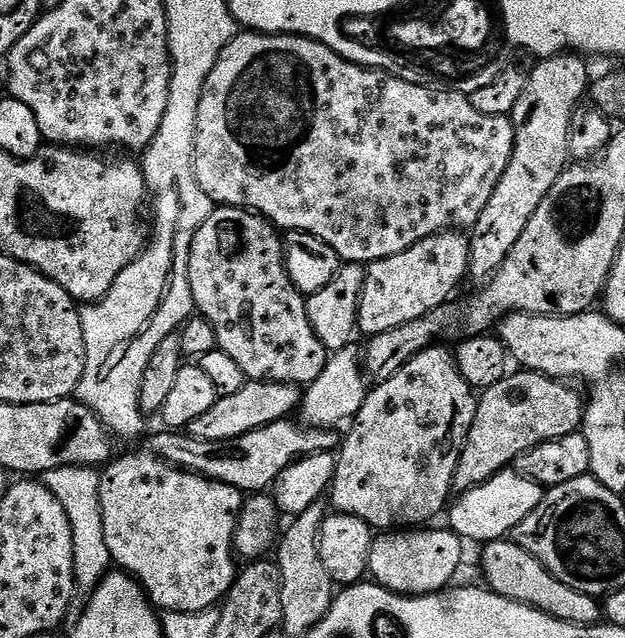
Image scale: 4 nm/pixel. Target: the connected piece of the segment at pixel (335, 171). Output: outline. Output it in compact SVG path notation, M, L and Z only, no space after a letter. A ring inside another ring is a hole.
M243 30L222 50L218 64L212 73L208 73L196 121L194 172L200 189L208 193L215 205L244 207L263 219L269 219L283 232L303 231L316 236L336 249L342 263L369 265L384 257L396 257L396 253L404 253L412 245L440 231L473 228L480 213L484 213L484 205L488 205L488 197L492 197L500 177L504 177L513 152L513 122L504 115L488 117L479 113L472 109L467 96L455 91L437 91L433 85L412 85L384 71L372 71L369 67L350 63L319 39L306 39L302 35L264 35L260 31Z

